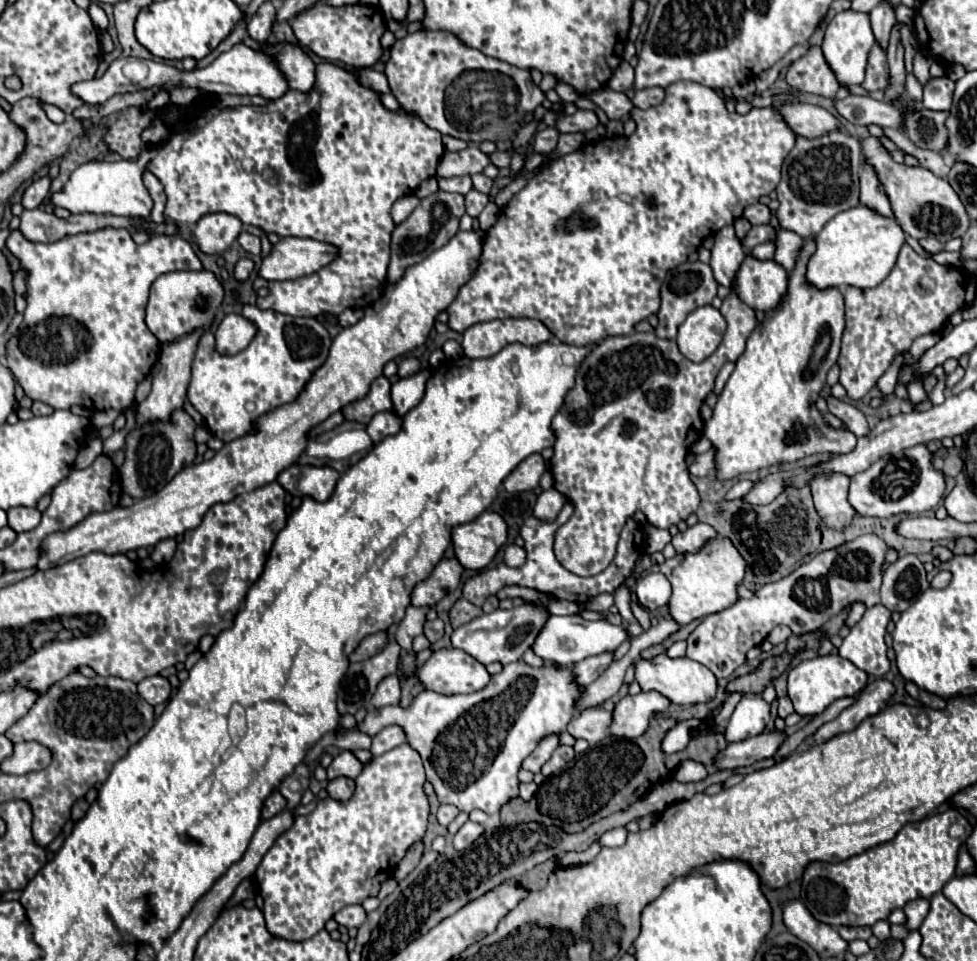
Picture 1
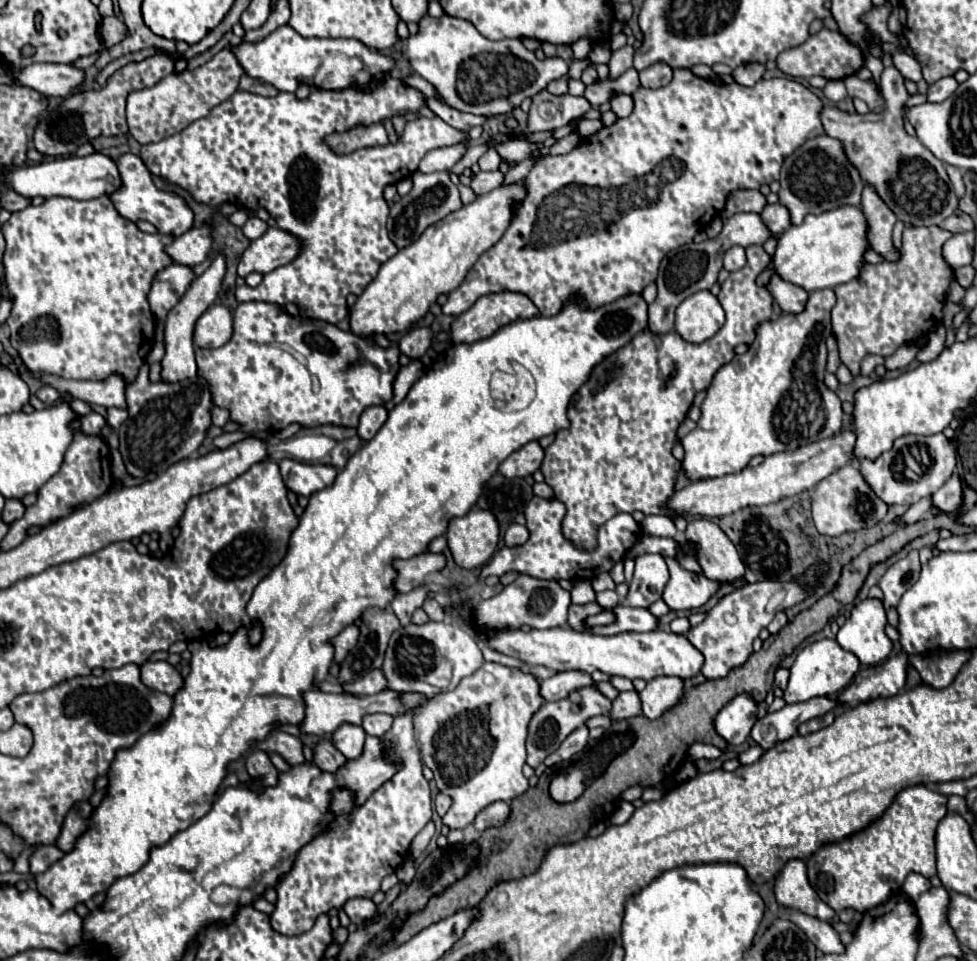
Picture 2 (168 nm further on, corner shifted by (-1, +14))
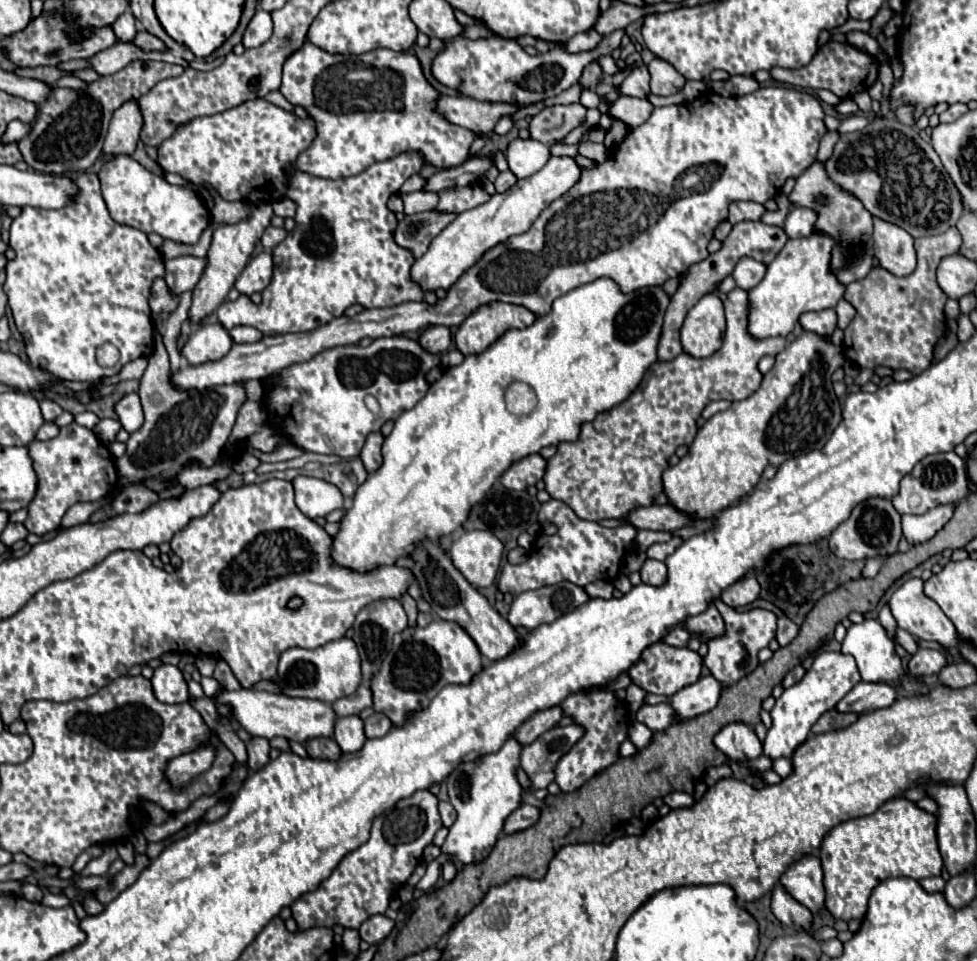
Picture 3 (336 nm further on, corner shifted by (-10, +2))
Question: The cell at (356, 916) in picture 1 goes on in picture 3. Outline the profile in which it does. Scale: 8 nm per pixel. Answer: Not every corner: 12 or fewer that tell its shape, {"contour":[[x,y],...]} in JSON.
{"contour":[[385,915],[363,921],[359,935],[363,941],[383,941],[393,929]]}

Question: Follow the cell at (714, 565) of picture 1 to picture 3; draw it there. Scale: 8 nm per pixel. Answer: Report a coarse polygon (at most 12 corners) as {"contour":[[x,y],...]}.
{"contour":[[713,603],[687,617],[701,641],[723,635],[723,619]]}

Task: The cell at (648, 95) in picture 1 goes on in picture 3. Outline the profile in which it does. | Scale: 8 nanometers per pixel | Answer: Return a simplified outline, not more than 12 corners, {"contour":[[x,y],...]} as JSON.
{"contour":[[663,59],[647,67],[651,93],[673,95],[685,77]]}

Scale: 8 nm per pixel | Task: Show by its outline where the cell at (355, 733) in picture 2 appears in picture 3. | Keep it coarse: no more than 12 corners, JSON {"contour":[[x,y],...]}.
{"contour":[[339,717],[335,725],[337,745],[343,753],[363,749],[367,735],[363,721]]}

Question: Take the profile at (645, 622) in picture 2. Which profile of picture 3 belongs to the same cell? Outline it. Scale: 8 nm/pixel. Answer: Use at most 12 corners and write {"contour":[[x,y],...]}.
{"contour":[[673,627],[663,637],[663,643],[685,647],[689,631]]}

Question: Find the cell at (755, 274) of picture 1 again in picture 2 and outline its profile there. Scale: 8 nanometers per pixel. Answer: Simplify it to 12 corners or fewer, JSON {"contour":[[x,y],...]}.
{"contour":[[770,277],[768,291],[784,313],[802,313],[808,291]]}

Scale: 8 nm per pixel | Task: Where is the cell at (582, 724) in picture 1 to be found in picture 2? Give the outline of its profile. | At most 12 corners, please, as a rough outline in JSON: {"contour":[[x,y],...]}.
{"contour":[[638,691],[620,693],[612,703],[612,719],[642,715]]}

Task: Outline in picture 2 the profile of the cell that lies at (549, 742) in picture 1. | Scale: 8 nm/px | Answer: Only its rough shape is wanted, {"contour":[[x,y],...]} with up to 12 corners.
{"contour":[[592,687],[544,703],[528,725],[526,763],[538,767],[590,717],[610,713]]}

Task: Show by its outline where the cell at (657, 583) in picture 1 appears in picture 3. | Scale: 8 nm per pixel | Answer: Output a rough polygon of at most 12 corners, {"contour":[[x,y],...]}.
{"contour":[[647,559],[641,567],[645,585],[661,587],[667,583],[663,561]]}

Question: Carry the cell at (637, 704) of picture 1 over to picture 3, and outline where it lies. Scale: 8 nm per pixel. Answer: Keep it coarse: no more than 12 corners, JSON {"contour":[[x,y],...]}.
{"contour":[[701,677],[669,697],[675,723],[711,711],[721,685]]}

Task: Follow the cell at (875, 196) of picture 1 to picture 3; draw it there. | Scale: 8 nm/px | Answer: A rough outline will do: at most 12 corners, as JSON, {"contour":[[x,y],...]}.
{"contour":[[873,219],[873,255],[897,277],[915,271],[913,237]]}

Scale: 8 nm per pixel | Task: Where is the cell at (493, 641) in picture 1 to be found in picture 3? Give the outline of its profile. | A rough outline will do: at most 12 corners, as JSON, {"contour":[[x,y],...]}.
{"contour":[[563,581],[525,591],[509,611],[513,627],[537,629],[589,601]]}

